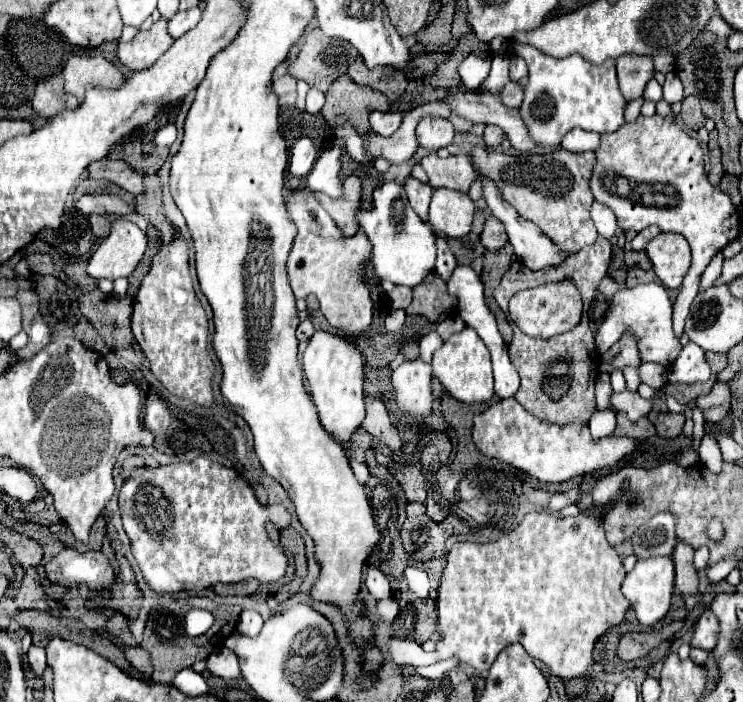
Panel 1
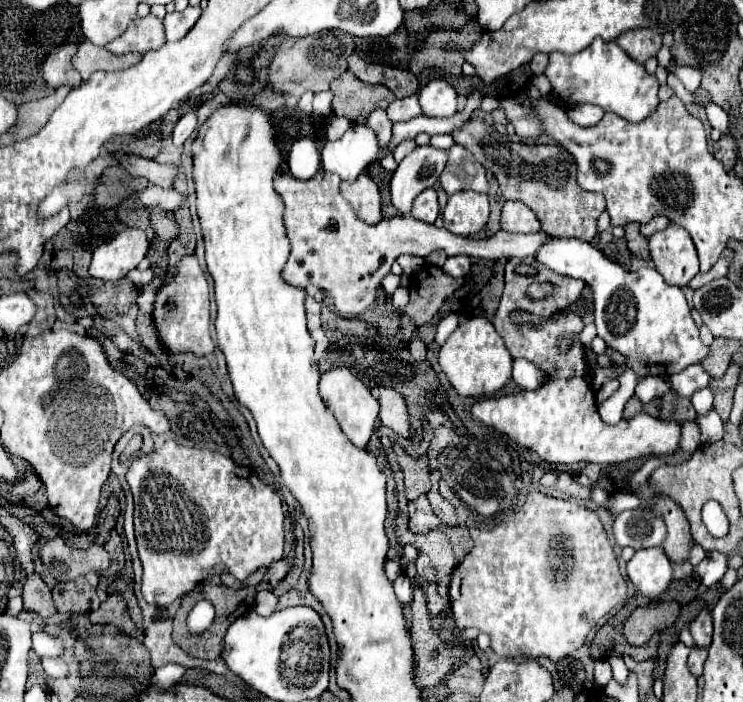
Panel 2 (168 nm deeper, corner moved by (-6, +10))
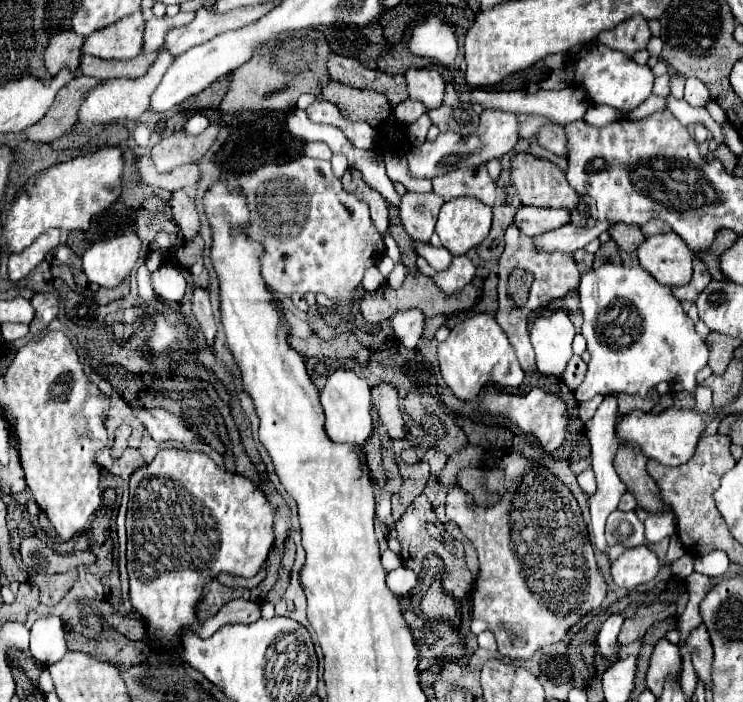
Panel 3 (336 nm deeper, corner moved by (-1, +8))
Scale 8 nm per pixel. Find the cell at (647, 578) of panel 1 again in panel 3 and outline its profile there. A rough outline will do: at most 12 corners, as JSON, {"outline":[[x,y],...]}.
{"outline":[[647,546],[625,550],[611,564],[617,586],[653,580],[659,560]]}

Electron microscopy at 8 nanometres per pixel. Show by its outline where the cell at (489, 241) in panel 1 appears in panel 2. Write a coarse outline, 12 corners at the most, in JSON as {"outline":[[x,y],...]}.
{"outline":[[506,202],[500,224],[504,232],[540,230],[536,214],[522,202]]}

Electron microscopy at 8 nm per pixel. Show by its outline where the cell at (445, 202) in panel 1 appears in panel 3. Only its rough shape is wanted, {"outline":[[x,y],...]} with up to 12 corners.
{"outline":[[453,198],[435,232],[453,256],[487,238],[487,204]]}

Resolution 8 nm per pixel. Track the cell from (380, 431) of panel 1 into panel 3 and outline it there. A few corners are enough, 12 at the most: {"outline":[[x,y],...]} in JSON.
{"outline":[[391,384],[371,390],[379,418],[391,440],[405,438],[397,390]]}

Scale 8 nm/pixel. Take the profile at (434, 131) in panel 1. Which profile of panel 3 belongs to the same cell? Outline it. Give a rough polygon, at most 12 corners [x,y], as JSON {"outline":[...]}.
{"outline":[[407,68],[411,98],[439,108],[445,82],[437,70]]}

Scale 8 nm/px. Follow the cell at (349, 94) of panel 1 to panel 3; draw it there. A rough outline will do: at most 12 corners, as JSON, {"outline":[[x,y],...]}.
{"outline":[[329,82],[321,98],[375,128],[391,114],[387,98]]}

